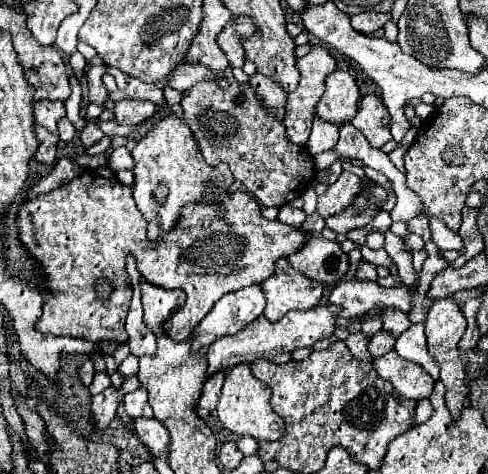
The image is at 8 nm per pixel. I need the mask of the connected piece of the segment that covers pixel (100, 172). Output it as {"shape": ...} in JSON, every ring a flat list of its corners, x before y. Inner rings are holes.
{"shape":[[108,166,88,168,80,176,64,182,60,188,26,200,16,216,18,238,24,244,30,258,40,268,44,280,42,288,46,294,42,304,42,316,38,318,34,328,42,334,84,338,94,344,104,340,126,342,128,332,124,328,124,320,132,298,130,276,126,274,126,256,134,256,136,268,148,284,156,284,168,290,182,288,186,292,186,304,180,308,180,312,174,312,164,324,164,330,172,340,184,342,192,334,194,324,198,324,198,320,202,320,206,312,210,312,210,308,226,292,260,284,262,280,270,278,274,274,276,260,282,256,290,256,304,244,306,234,302,228,296,230,288,224,282,224,280,220,266,220,260,212,260,204,248,192,230,192,214,184,208,184,206,192,220,196,220,210,212,202,190,202,182,208,174,228,168,234,160,236,156,242,150,242,146,238,146,220,134,204,132,188,120,184,116,174],[98,280,108,280,112,288,106,300,100,300,96,294]]}

